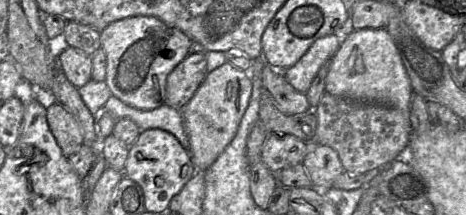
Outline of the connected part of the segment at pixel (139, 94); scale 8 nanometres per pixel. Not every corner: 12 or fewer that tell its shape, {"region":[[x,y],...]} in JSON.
{"region":[[153,16],[100,31],[112,95],[165,104],[192,40]]}

